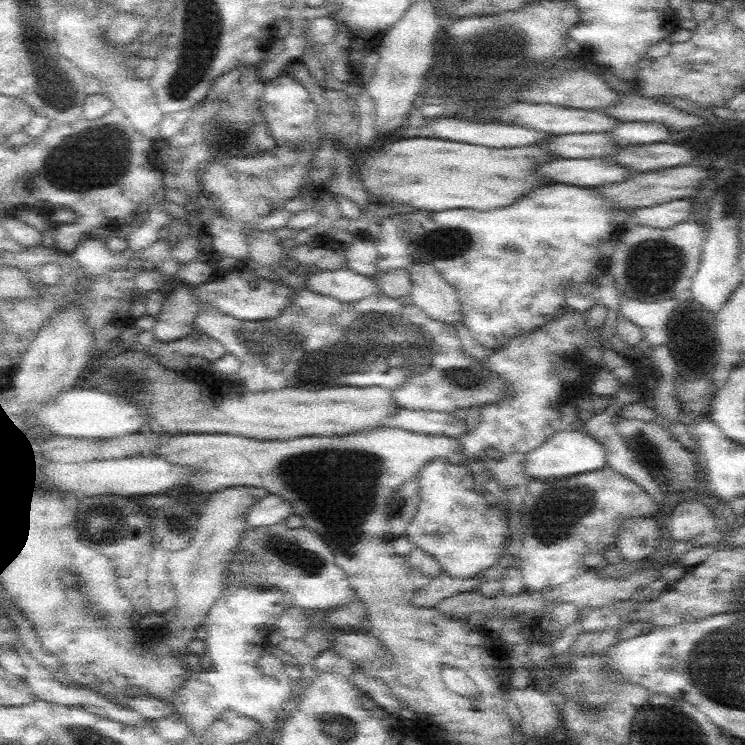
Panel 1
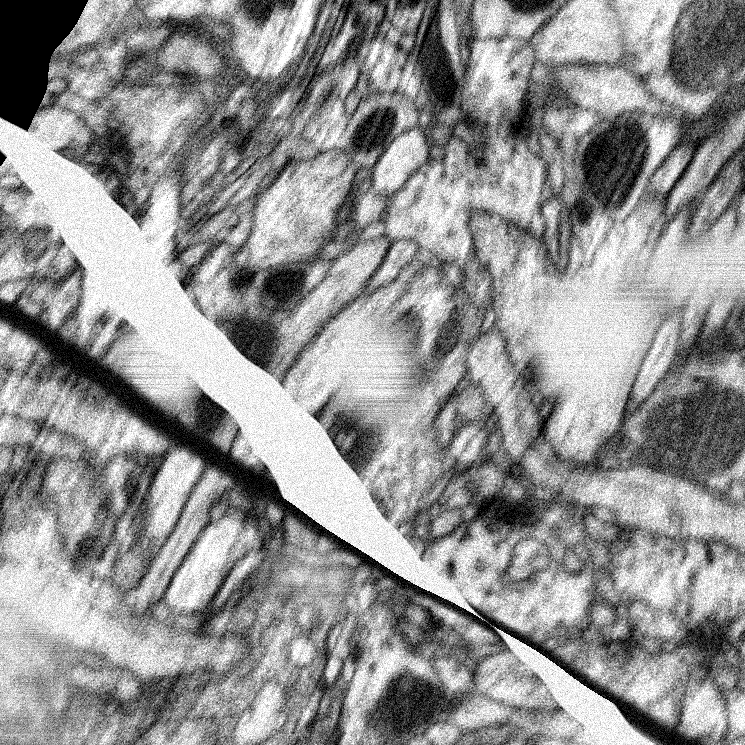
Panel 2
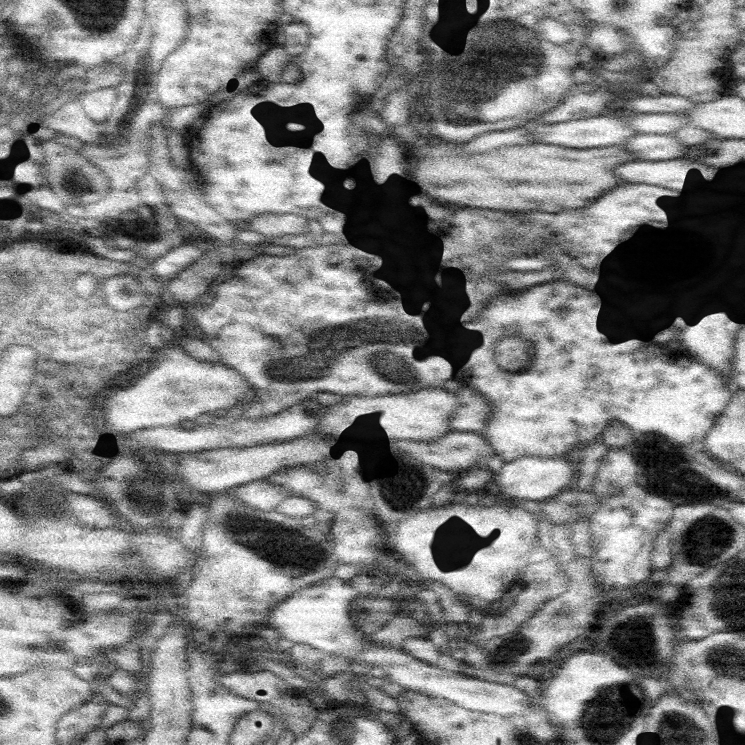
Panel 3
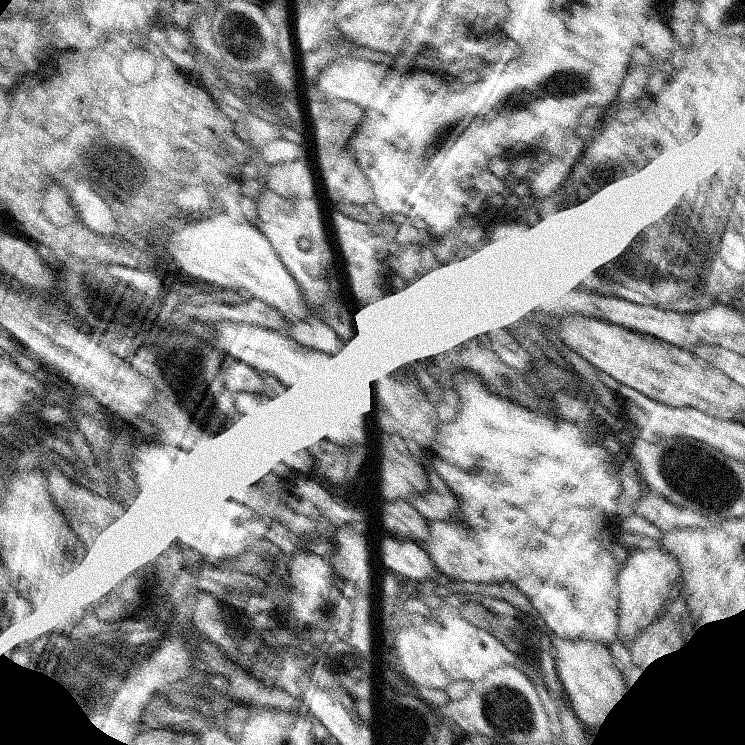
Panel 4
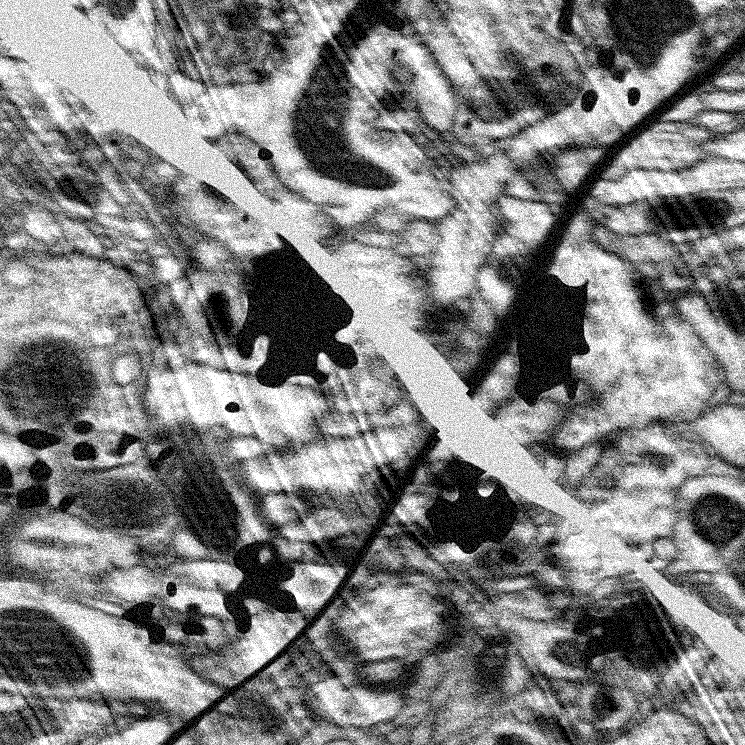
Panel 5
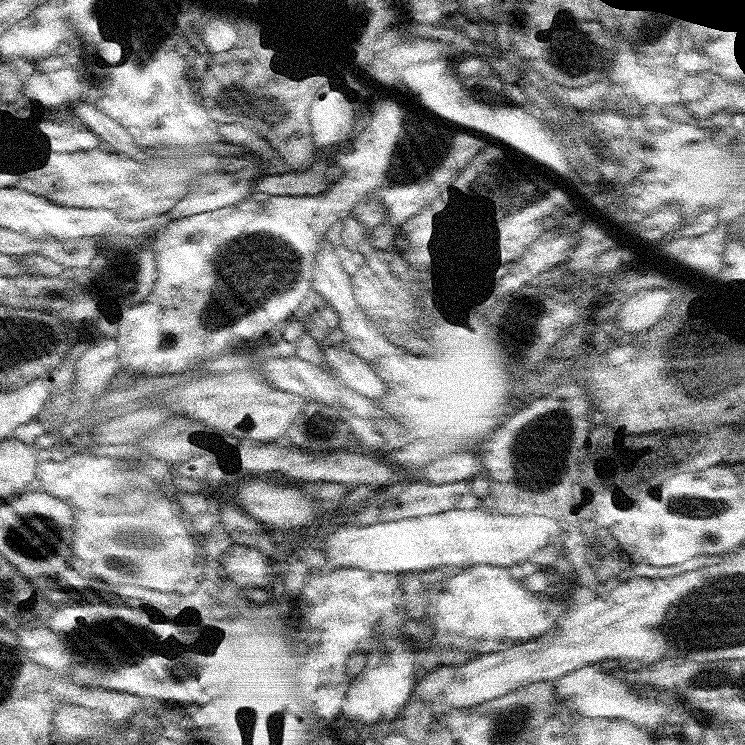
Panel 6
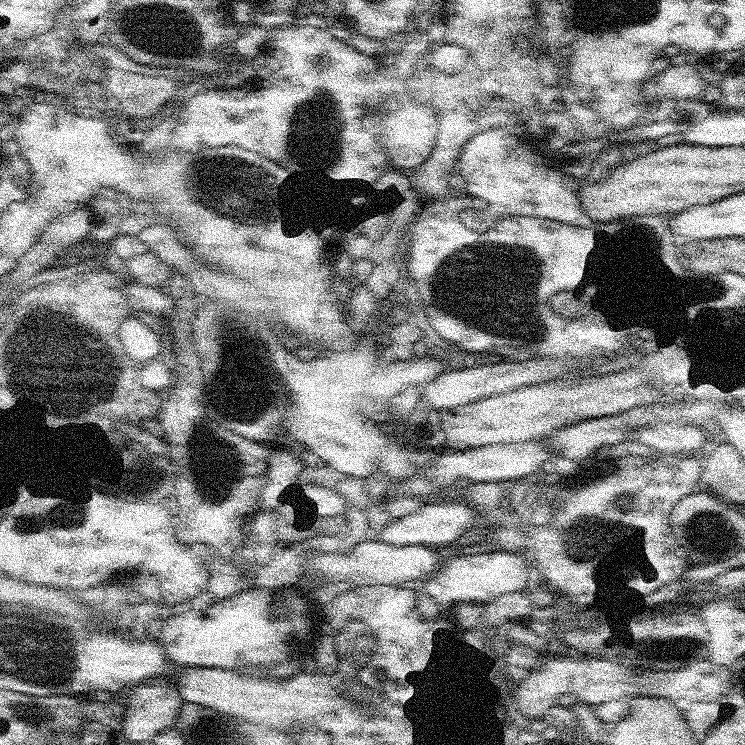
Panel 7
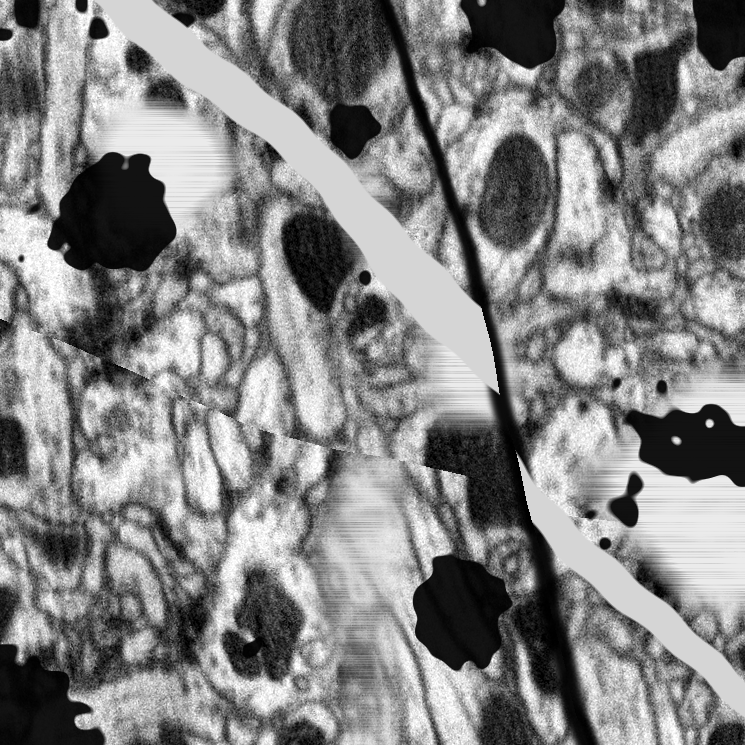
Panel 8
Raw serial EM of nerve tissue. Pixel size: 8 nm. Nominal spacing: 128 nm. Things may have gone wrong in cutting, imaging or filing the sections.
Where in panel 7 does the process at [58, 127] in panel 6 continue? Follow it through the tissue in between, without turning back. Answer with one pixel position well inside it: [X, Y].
[715, 131]

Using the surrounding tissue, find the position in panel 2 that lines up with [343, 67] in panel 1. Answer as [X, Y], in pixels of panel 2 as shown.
[636, 564]

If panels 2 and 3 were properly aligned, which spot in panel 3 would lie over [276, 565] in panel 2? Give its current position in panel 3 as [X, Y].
[160, 343]

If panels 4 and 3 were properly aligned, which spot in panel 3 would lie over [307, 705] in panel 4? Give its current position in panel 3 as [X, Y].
[490, 715]

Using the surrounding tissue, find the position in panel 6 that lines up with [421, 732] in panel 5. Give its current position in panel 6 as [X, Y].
[325, 740]

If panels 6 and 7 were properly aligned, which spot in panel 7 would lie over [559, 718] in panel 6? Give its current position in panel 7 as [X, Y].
[169, 739]

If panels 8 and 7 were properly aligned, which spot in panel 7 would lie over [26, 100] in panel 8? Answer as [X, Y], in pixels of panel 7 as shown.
[43, 639]

